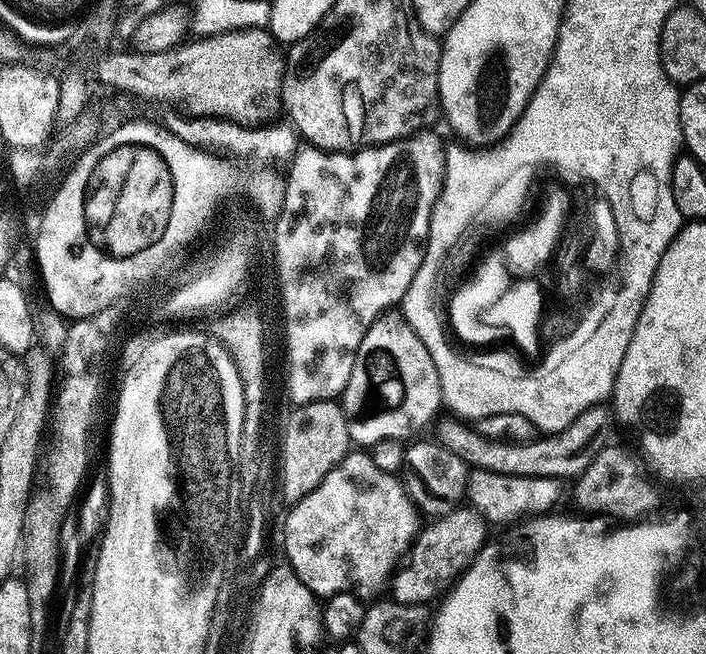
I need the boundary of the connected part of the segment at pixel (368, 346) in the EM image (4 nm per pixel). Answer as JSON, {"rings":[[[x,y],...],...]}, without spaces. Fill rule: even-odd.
{"rings":[[[389,310],[383,316],[378,317],[370,326],[370,330],[366,330],[366,334],[362,338],[362,342],[356,351],[354,358],[354,370],[350,370],[350,382],[346,382],[342,393],[342,407],[344,415],[348,417],[348,433],[352,439],[352,444],[356,446],[368,446],[364,444],[380,444],[383,440],[404,440],[415,437],[428,422],[435,416],[436,411],[442,408],[442,397],[440,395],[440,383],[438,382],[438,370],[434,370],[434,358],[430,358],[430,350],[426,350],[426,346],[422,346],[422,338],[418,338],[418,334],[408,325],[407,320],[399,311]],[[368,408],[368,416],[360,416]]]}

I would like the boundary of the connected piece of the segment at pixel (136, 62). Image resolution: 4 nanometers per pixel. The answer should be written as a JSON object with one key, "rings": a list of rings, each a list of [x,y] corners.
{"rings":[[[233,28],[190,40],[158,54],[132,50],[132,90],[128,96],[169,104],[185,117],[216,117],[243,126],[267,125],[279,112],[281,115],[286,56],[267,28]]]}

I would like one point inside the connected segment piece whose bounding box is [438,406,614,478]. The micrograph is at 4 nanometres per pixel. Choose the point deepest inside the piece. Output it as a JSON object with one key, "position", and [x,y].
{"position":[566,453]}

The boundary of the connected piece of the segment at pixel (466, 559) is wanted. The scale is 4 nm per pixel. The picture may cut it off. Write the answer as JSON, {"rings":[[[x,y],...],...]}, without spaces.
{"rings":[[[456,506],[445,512],[448,513],[433,524],[425,523],[421,527],[402,567],[390,581],[391,599],[400,604],[428,606],[431,600],[439,601],[486,546],[490,525],[475,508]]]}

